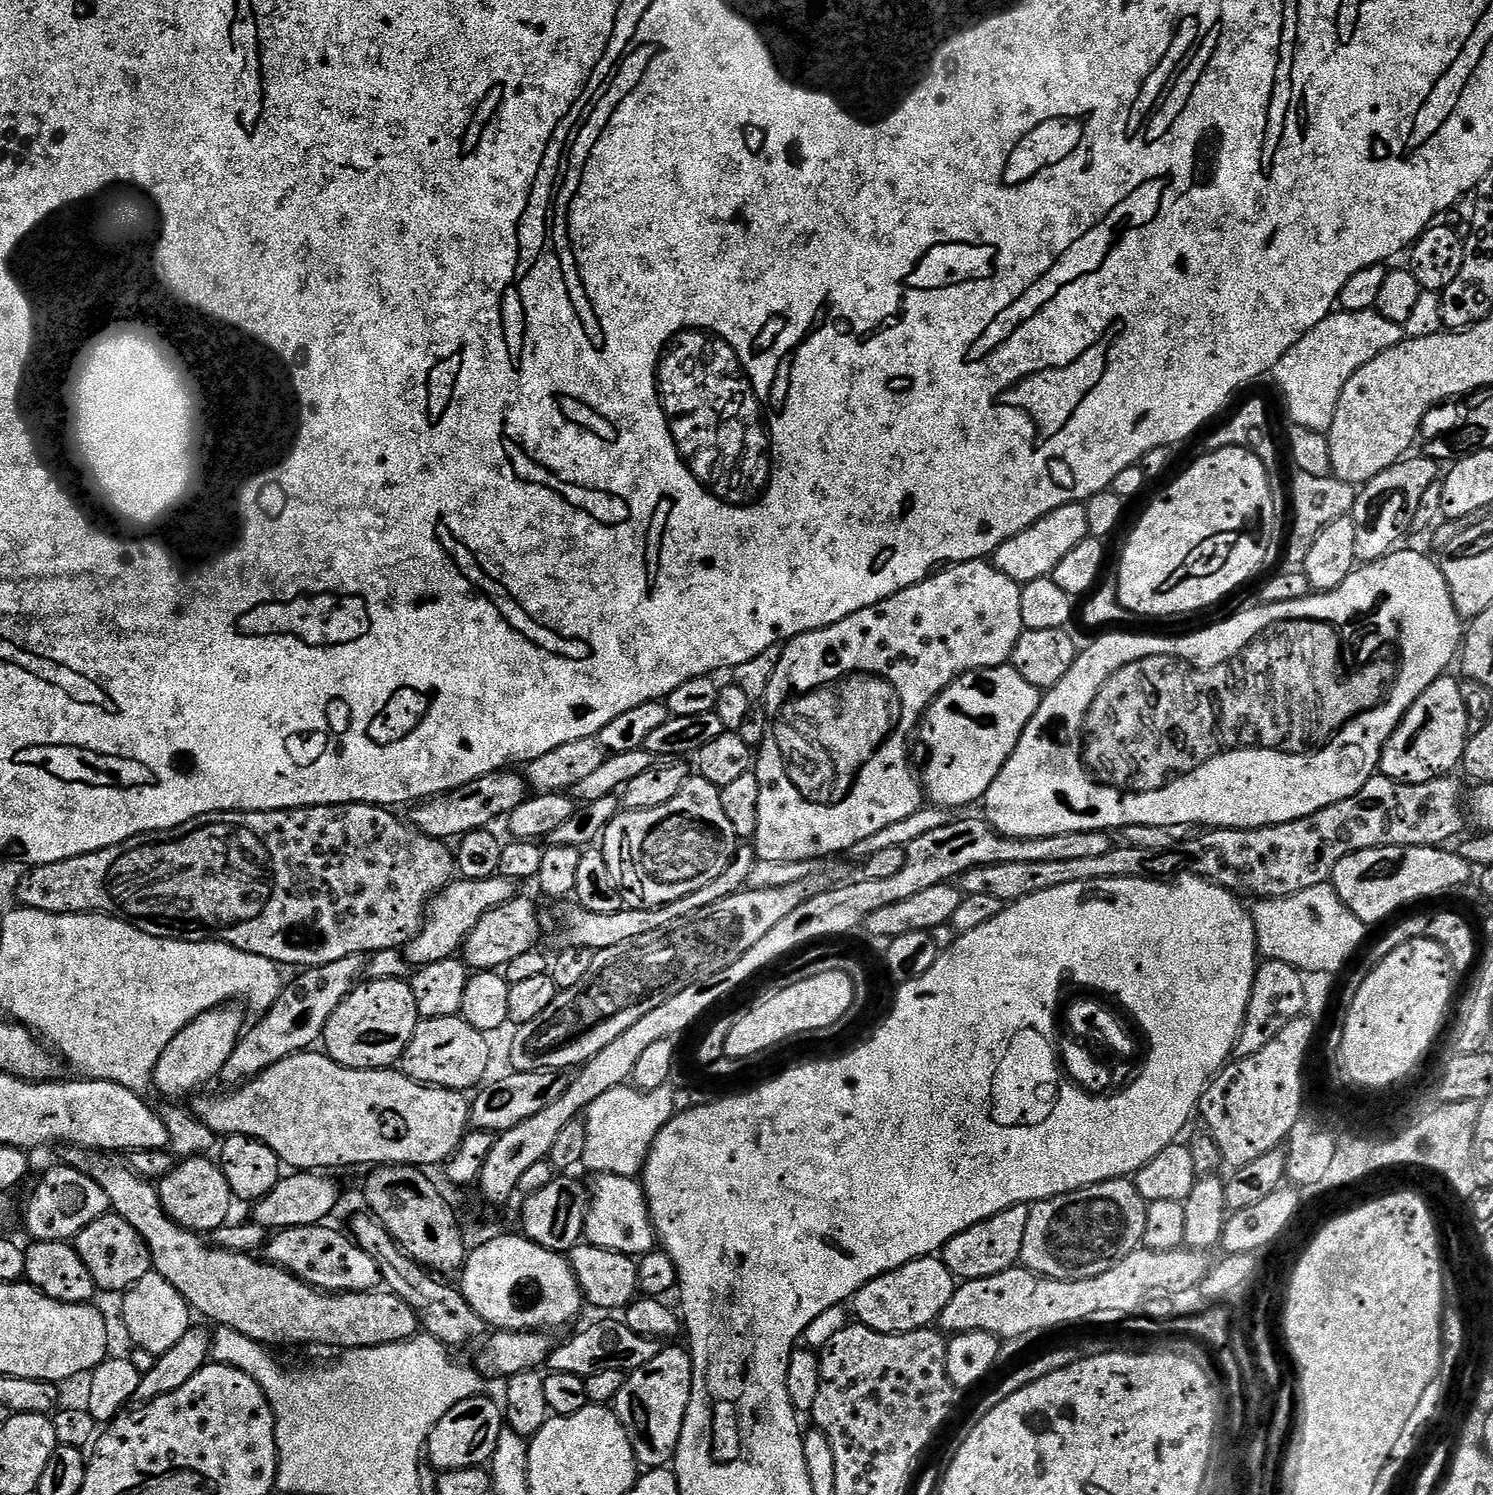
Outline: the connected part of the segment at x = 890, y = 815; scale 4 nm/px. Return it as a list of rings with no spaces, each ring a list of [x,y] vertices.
[[[1063,504],[1058,510],[1050,510],[1038,522],[1026,526],[1026,530],[1019,532],[1014,538],[1006,538],[1002,546],[998,546],[994,553],[994,561],[1000,568],[988,564],[987,559],[964,560],[961,564],[954,564],[929,574],[925,580],[920,580],[914,586],[878,602],[874,606],[866,606],[846,618],[842,622],[834,622],[825,628],[795,636],[784,644],[784,653],[778,662],[778,670],[774,670],[774,678],[770,678],[768,695],[766,697],[766,711],[768,713],[768,734],[758,749],[754,760],[754,771],[758,778],[758,830],[754,837],[754,847],[757,860],[766,862],[806,862],[807,860],[823,861],[823,856],[836,856],[839,852],[851,853],[862,838],[870,838],[870,834],[878,834],[886,826],[894,826],[894,822],[902,822],[902,818],[910,818],[922,806],[922,784],[912,773],[908,765],[908,735],[917,731],[918,725],[924,719],[933,700],[945,692],[960,676],[968,672],[980,672],[983,668],[998,668],[1007,665],[1012,658],[1012,651],[1018,638],[1024,633],[1022,622],[1022,594],[1021,586],[1035,580],[1047,580],[1051,577],[1054,566],[1078,546],[1078,542],[1089,539],[1088,527],[1090,521],[1086,518],[1084,504]]]

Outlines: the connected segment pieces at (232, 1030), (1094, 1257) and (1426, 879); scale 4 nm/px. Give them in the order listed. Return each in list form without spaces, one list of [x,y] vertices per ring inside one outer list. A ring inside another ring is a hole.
[[[221,1006],[210,1009],[206,1014],[194,1018],[172,1039],[170,1046],[162,1050],[156,1063],[154,1088],[164,1096],[188,1096],[199,1093],[203,1084],[215,1081],[226,1058],[234,1054],[234,1046],[245,1031],[244,1016],[236,1006]]]
[[[1128,1178],[1098,1182],[1073,1192],[1067,1192],[1061,1196],[1055,1196],[1049,1200],[1038,1200],[1028,1210],[1030,1222],[1026,1222],[1026,1235],[1022,1237],[1022,1254],[1019,1263],[1028,1271],[1036,1273],[1037,1276],[1048,1276],[1051,1280],[1089,1280],[1098,1274],[1106,1274],[1106,1270],[1110,1270],[1118,1262],[1122,1262],[1122,1258],[1130,1258],[1130,1254],[1143,1245],[1144,1235],[1146,1234],[1146,1210],[1148,1205],[1148,1201],[1142,1198],[1142,1194],[1138,1194],[1135,1183]]]
[[[1406,846],[1405,848],[1367,848],[1351,852],[1342,857],[1336,863],[1332,871],[1330,881],[1332,889],[1342,898],[1342,902],[1353,914],[1365,924],[1380,924],[1387,916],[1395,917],[1399,908],[1404,908],[1407,904],[1412,904],[1415,900],[1428,900],[1431,896],[1440,896],[1443,892],[1448,892],[1451,888],[1456,888],[1459,884],[1464,884],[1468,879],[1473,879],[1474,868],[1469,864],[1459,851],[1452,850],[1444,846],[1427,848],[1426,846]]]

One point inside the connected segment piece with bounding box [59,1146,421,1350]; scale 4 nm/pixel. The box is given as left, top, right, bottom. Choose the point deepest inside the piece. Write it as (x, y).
(263, 1302)

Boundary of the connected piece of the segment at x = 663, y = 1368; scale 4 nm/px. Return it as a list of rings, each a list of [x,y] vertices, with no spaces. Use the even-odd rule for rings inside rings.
[[[661,1347],[658,1358],[646,1362],[638,1370],[627,1373],[622,1390],[614,1405],[616,1417],[632,1437],[637,1465],[666,1468],[675,1461],[678,1438],[682,1438],[682,1422],[686,1406],[690,1406],[692,1389],[692,1354],[687,1347]]]

